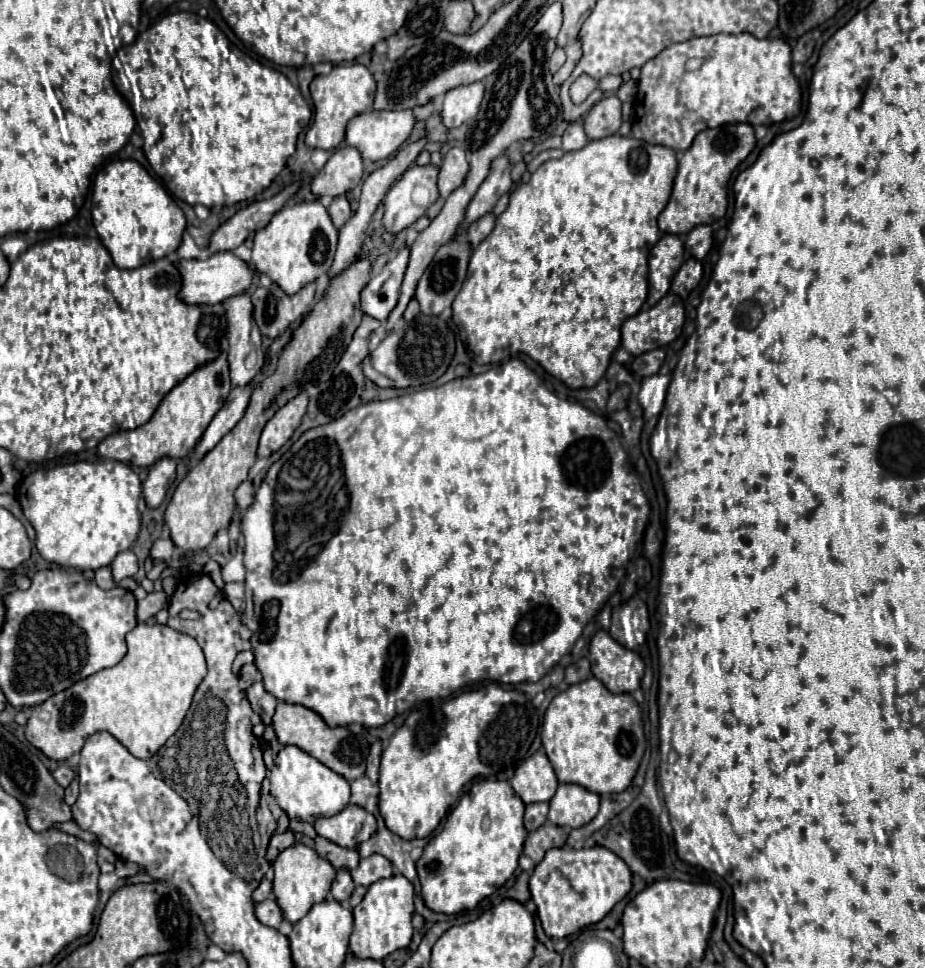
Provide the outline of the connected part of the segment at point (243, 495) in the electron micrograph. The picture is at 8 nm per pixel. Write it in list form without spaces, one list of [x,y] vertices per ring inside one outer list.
[[[243,482],[243,484],[237,488],[237,492],[235,492],[235,502],[237,502],[237,508],[239,508],[239,510],[247,510],[247,508],[251,506],[251,502],[253,502],[253,492],[255,492],[255,488],[253,488],[251,482]]]

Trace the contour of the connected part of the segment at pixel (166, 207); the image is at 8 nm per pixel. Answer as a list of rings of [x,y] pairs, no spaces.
[[[107,162],[93,180],[91,200],[95,230],[119,268],[137,268],[179,248],[185,232],[183,210],[139,162]]]

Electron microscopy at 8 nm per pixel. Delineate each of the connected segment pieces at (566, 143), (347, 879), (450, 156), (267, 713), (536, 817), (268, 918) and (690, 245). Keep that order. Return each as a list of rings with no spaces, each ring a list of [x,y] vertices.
[[[571,122],[563,134],[563,150],[571,152],[571,150],[579,150],[589,142],[589,138],[585,136],[583,124],[581,122]]]
[[[337,870],[337,878],[333,880],[333,886],[331,886],[331,896],[337,902],[347,902],[353,888],[355,888],[355,884],[353,884],[349,870]]]
[[[451,148],[441,164],[439,170],[439,194],[441,198],[447,198],[455,188],[459,188],[467,176],[469,164],[465,160],[463,148]]]
[[[255,682],[249,690],[247,690],[247,698],[253,706],[253,712],[261,716],[261,722],[271,726],[271,718],[275,714],[275,706],[277,706],[277,698],[271,696],[265,688],[263,682]]]
[[[537,802],[537,804],[527,804],[525,806],[525,828],[529,832],[537,830],[539,826],[545,824],[547,820],[547,812],[549,812],[549,804],[547,802]]]
[[[269,898],[269,900],[261,902],[261,904],[257,904],[257,906],[255,906],[255,912],[257,912],[257,918],[259,918],[263,924],[271,926],[271,928],[279,928],[279,924],[283,922],[283,918],[281,918],[281,908],[277,906],[275,898]]]
[[[707,224],[695,226],[687,236],[685,236],[685,252],[687,256],[693,256],[701,260],[713,246],[713,230]]]

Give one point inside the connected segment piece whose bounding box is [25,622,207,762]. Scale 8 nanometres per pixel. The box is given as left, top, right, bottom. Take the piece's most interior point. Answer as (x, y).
(142, 700)

